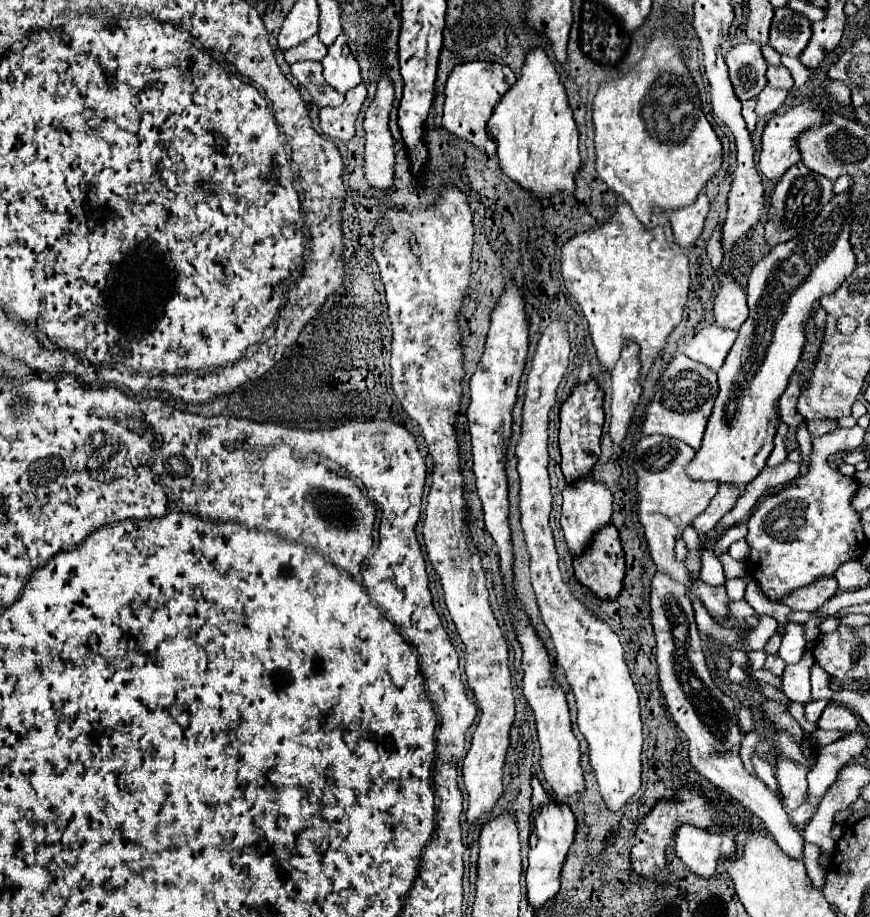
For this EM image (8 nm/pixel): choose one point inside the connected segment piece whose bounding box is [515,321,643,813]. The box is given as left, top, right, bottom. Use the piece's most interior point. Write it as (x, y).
(588, 649)

